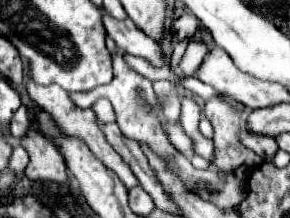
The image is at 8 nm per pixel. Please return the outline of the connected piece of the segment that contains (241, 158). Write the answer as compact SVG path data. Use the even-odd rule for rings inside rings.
M209 99L203 107L203 115L211 121L215 133L215 151L211 159L213 167L221 171L235 171L241 165L257 167L261 163L261 159L257 159L257 155L251 149L247 149L239 139L241 115L235 109L231 109L227 103L219 99Z

